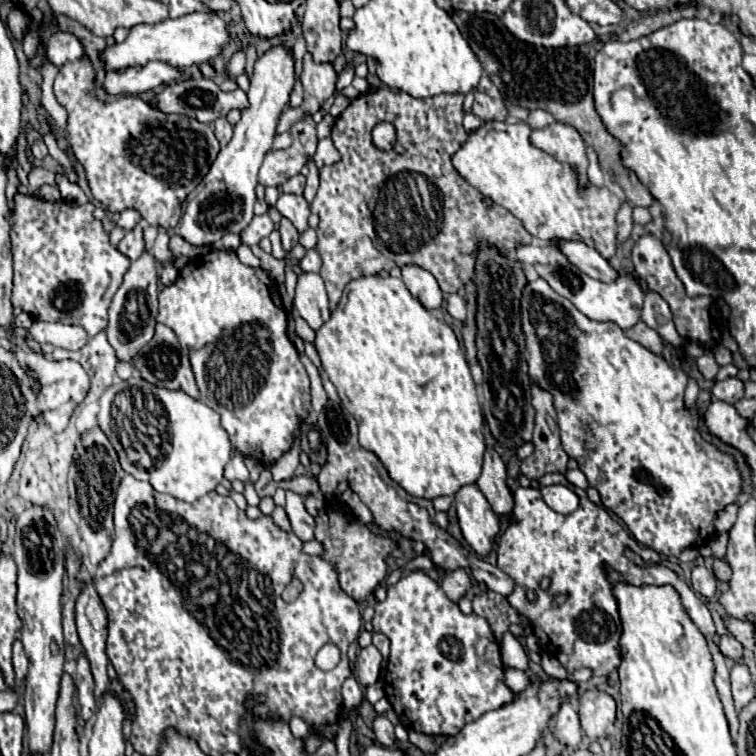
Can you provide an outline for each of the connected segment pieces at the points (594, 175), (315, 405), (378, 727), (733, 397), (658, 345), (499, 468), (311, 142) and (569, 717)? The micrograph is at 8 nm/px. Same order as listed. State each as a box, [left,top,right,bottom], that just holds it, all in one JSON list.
[[586,146,604,186],[300,354,328,426],[374,716,396,748],[712,378,744,404],[626,320,664,354],[476,448,516,522],[258,120,318,186],[556,700,582,746]]

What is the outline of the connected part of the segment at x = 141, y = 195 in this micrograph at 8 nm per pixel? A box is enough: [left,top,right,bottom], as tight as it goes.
[54,56,220,230]

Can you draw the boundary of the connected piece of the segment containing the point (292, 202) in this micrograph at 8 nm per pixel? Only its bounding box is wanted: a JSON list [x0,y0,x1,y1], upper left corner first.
[276,194,310,234]

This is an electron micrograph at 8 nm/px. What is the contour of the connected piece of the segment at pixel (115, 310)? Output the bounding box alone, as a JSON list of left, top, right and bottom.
[108,252,158,364]

